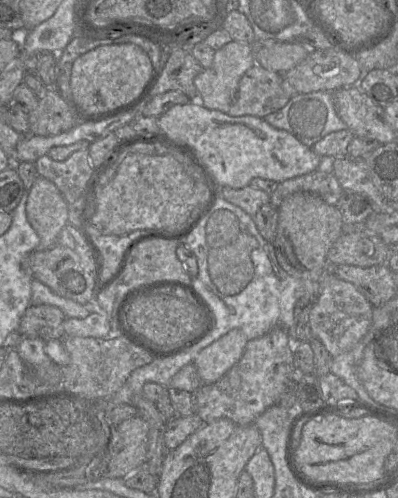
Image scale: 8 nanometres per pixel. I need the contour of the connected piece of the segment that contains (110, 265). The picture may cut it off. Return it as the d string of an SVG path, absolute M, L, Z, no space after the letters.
M135 230L127 235L103 235L94 232L92 235L94 243L100 249L103 256L102 270L100 274L101 287L113 282L118 273L120 264L135 242L138 235L146 230Z

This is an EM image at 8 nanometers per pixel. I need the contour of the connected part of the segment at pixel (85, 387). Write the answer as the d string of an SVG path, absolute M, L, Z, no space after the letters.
M117 333L106 338L65 337L63 344L70 355L69 364L61 367L63 391L99 400L110 400L125 384L132 371L157 358L145 348Z

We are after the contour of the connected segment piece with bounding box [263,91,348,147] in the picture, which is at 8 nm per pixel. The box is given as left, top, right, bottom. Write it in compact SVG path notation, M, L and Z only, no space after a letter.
M317 91L293 96L280 110L263 118L271 126L294 135L303 144L312 147L331 132L348 129L338 116L332 92Z

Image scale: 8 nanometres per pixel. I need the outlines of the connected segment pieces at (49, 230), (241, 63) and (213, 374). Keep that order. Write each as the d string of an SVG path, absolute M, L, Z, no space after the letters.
M41 176L27 193L27 220L40 238L36 250L48 249L68 224L68 203L57 186Z
M238 41L227 43L215 51L212 66L195 77L197 100L207 109L227 113L241 77L255 64L251 45Z
M234 328L202 349L193 364L202 384L218 381L241 358L248 339L242 330Z

